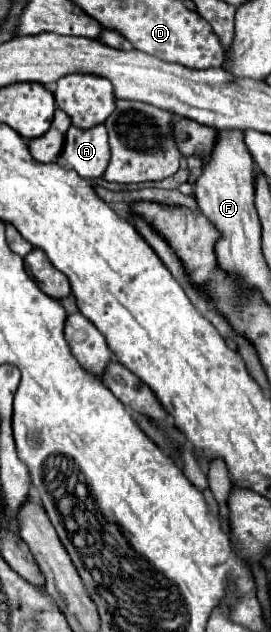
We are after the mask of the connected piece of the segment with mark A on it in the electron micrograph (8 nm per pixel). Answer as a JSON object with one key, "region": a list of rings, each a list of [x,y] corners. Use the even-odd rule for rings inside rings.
{"region":[[[97,124],[89,130],[71,126],[65,134],[63,154],[59,156],[57,164],[67,170],[75,170],[83,178],[99,178],[109,164],[105,124]]]}

